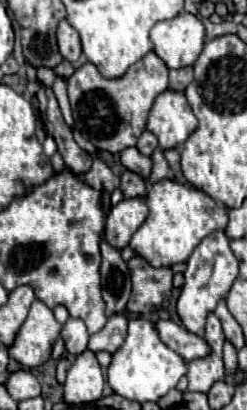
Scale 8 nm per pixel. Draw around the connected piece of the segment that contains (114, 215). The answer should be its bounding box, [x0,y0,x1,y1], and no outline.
[105,198,149,250]

